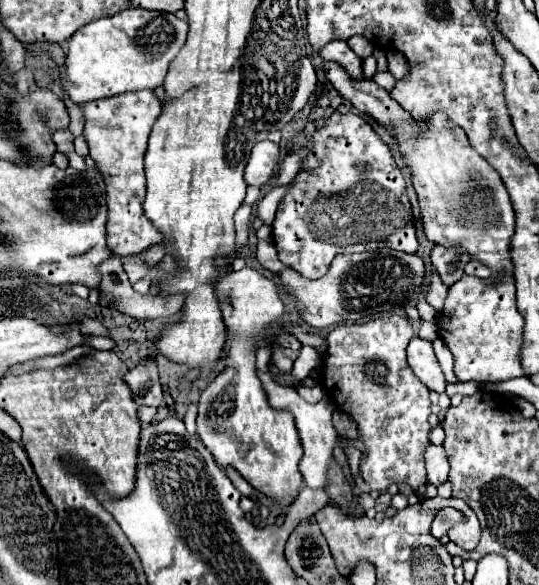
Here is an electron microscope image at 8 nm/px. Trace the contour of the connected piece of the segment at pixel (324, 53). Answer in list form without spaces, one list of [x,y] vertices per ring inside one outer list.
[[[333,40],[333,42],[325,44],[325,46],[319,50],[319,54],[321,54],[323,60],[333,60],[333,62],[341,64],[351,78],[355,78],[355,80],[361,80],[361,78],[363,78],[361,58],[347,46],[347,42]]]

